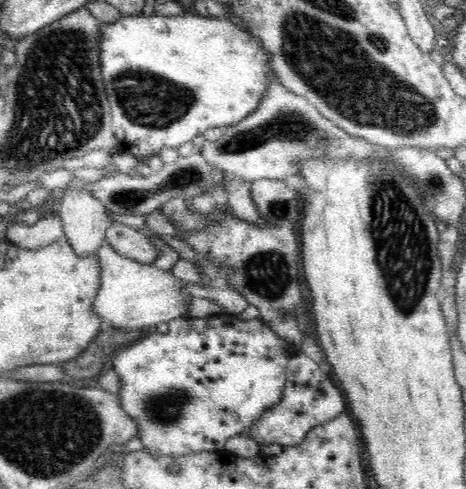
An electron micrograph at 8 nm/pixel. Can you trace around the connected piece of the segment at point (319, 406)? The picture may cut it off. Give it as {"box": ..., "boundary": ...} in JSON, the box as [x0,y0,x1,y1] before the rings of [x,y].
{"box":[243,350,347,448],"boundary":[[[301,350],[296,351],[287,361],[281,400],[263,412],[243,434],[247,433],[257,444],[279,444],[282,448],[301,444],[311,428],[346,412],[347,399],[343,398],[343,391],[333,381],[315,360],[301,354]]]}

